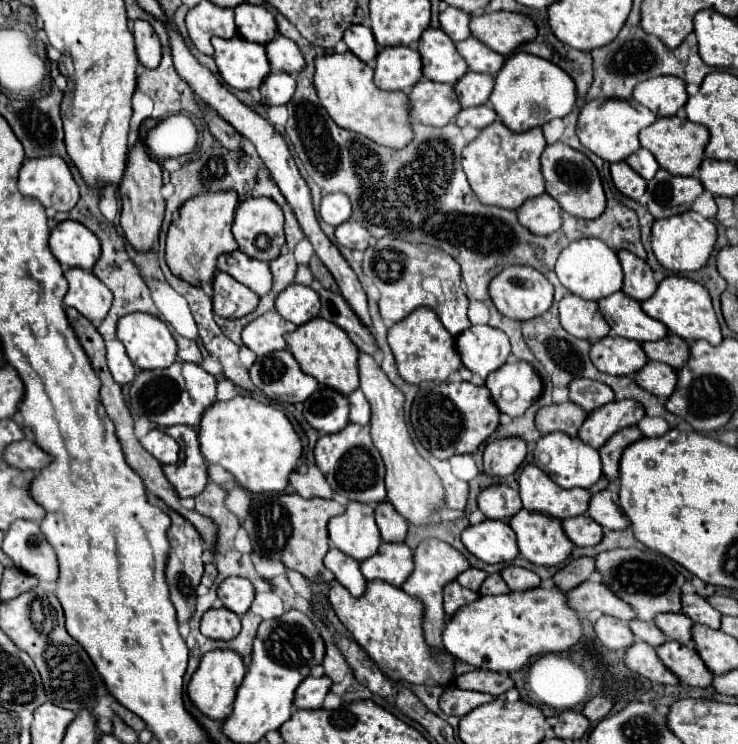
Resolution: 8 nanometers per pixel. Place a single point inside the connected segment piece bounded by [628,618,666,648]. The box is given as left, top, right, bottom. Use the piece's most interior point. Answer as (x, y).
(646, 631)

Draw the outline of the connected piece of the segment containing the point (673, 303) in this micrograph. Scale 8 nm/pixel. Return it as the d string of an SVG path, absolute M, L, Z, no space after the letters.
M668 276L658 284L658 290L654 292L652 298L648 298L646 302L642 302L642 310L660 320L662 324L668 326L670 332L674 332L676 336L684 338L684 340L708 340L712 346L722 342L722 332L720 332L720 324L718 318L714 314L712 302L710 302L710 294L708 290L684 276Z

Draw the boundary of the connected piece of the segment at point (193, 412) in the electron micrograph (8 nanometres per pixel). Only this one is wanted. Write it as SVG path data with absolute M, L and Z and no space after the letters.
M174 362L166 370L144 370L130 388L130 406L158 426L198 426L206 408L216 402L216 378L198 364Z

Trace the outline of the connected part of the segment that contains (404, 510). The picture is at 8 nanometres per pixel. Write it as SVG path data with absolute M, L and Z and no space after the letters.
M360 352L358 356L358 372L360 372L360 390L366 394L370 406L372 406L372 442L380 450L382 460L386 464L386 490L392 506L410 522L416 526L424 526L430 522L430 516L434 510L442 504L444 492L442 484L436 478L436 472L428 462L418 454L406 422L404 422L404 394L392 386L384 370L378 366L374 356Z

